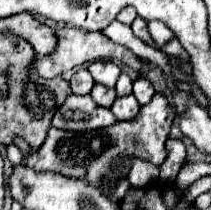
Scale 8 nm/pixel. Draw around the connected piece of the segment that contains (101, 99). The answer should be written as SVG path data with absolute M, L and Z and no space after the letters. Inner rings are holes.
M95 85L95 87L93 87L93 91L91 91L91 97L93 97L93 101L95 101L97 105L101 105L101 107L111 107L117 95L115 95L115 91L113 91L113 89L109 89L109 87Z

